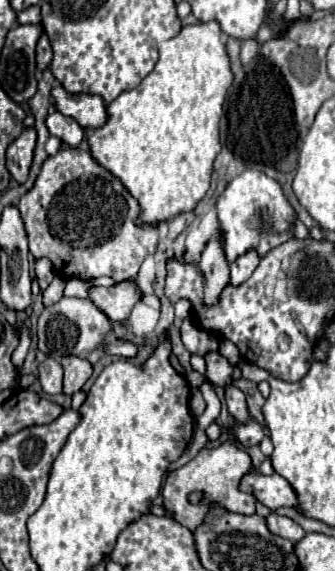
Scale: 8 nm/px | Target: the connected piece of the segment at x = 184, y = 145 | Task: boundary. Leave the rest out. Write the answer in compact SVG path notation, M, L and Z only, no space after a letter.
M215 21L187 25L181 33L159 45L155 69L139 87L121 93L107 105L107 121L101 129L91 129L87 141L93 159L117 177L139 203L139 219L145 225L157 225L175 215L193 211L211 185L215 155L221 151L219 117L223 113L225 93L233 81L229 57L221 41L221 29Z

